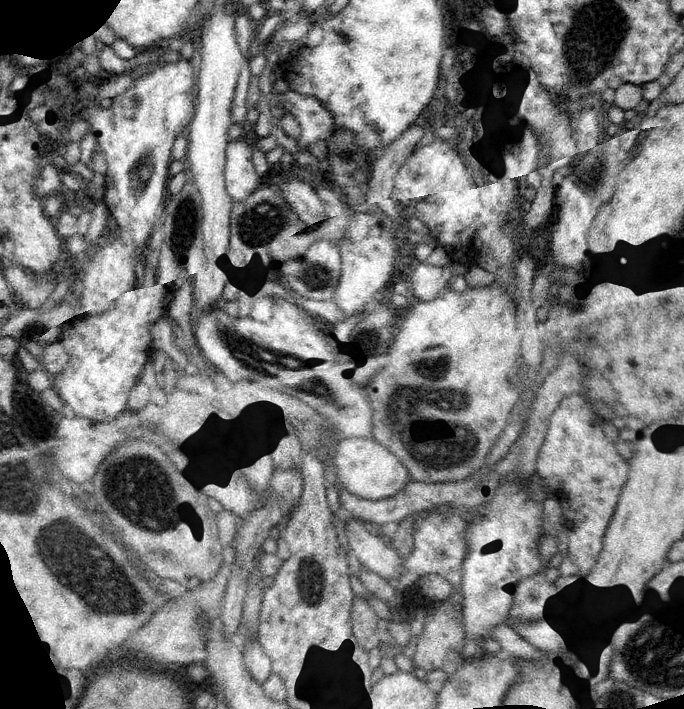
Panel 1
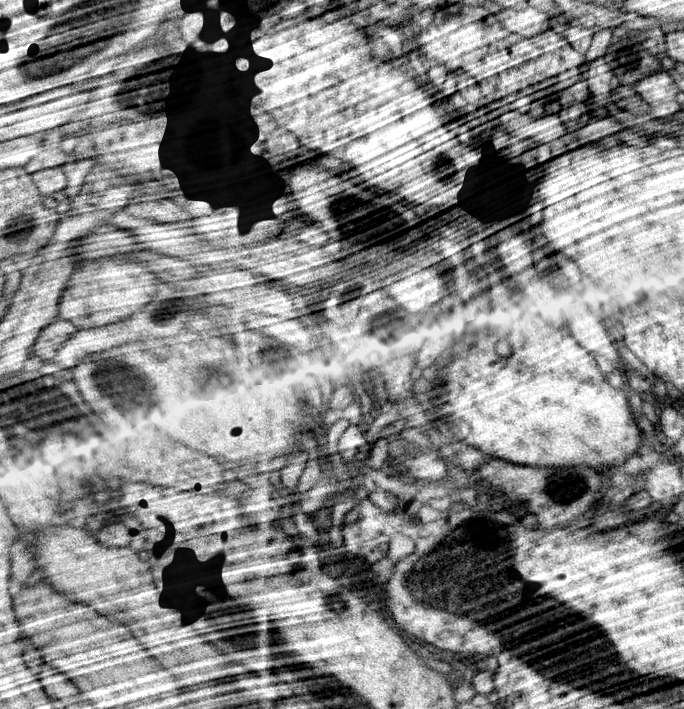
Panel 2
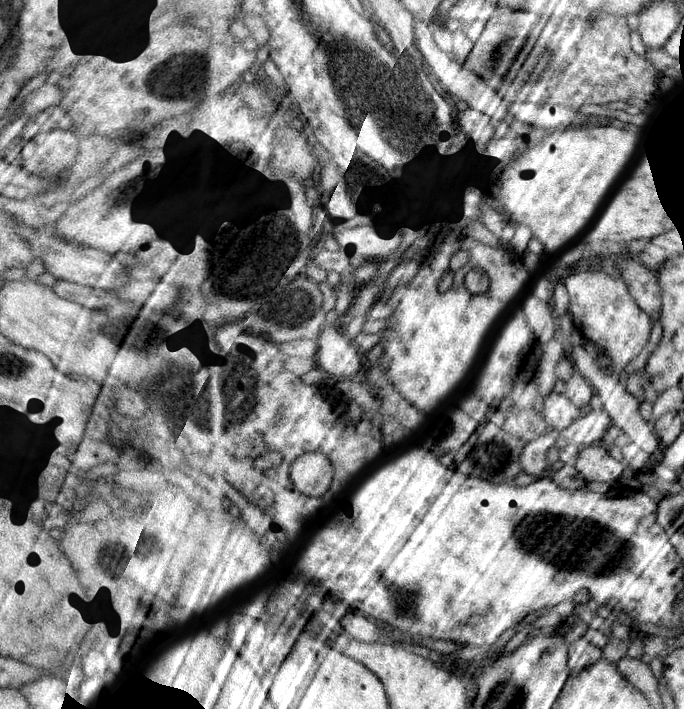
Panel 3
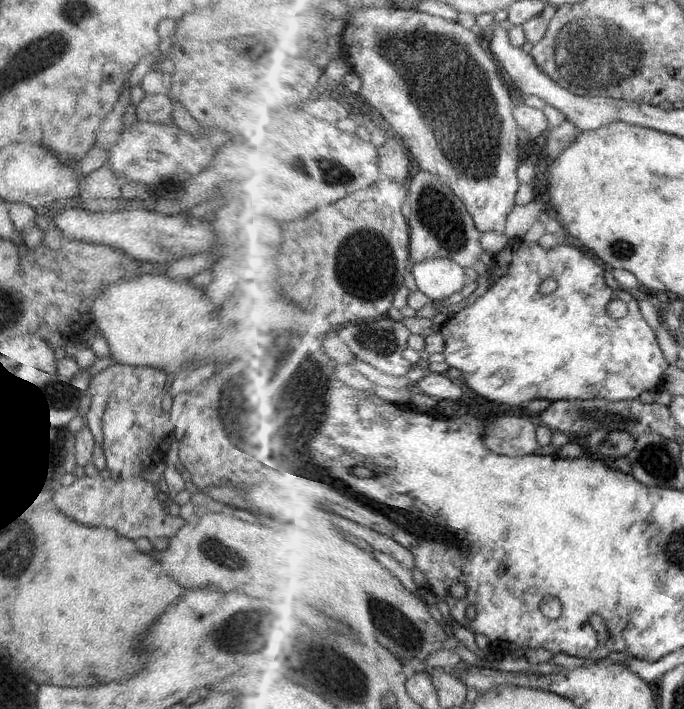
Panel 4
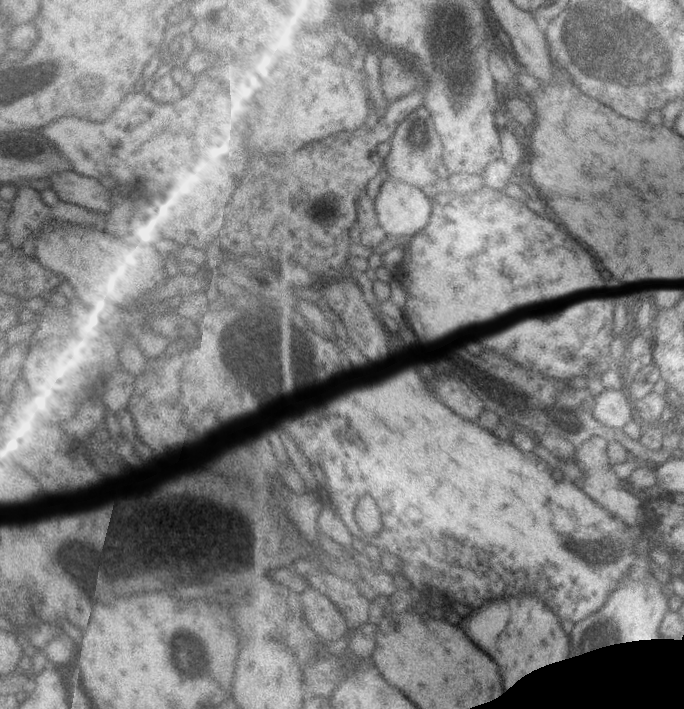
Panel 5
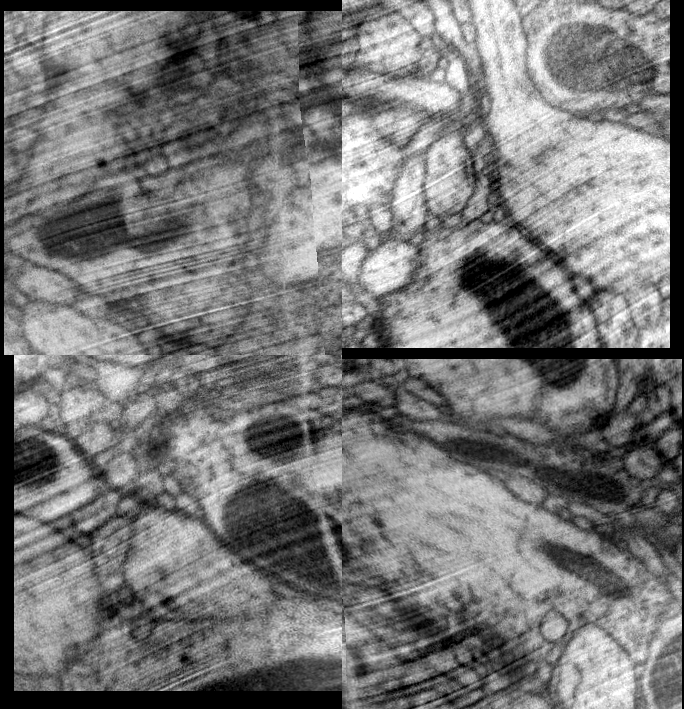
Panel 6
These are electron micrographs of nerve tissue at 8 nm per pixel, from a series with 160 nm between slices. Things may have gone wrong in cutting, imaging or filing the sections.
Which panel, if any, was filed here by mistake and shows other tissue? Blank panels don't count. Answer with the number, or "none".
none

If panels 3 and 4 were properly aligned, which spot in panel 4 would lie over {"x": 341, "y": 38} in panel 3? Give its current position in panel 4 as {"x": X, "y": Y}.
{"x": 420, "y": 47}

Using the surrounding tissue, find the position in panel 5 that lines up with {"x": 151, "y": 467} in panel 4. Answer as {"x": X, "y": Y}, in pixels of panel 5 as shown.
{"x": 97, "y": 424}

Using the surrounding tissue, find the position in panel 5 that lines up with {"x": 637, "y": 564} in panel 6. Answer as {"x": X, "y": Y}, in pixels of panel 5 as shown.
{"x": 576, "y": 512}

